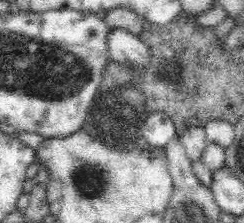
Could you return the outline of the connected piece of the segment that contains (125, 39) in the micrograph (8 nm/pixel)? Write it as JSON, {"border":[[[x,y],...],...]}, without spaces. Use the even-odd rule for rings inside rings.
{"border":[[[110,29],[108,33],[108,57],[118,64],[129,62],[138,68],[148,68],[152,62],[150,48],[125,29]]]}

